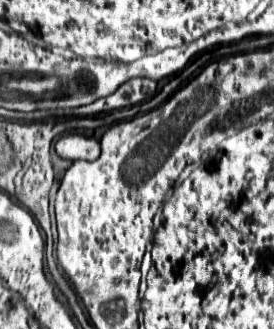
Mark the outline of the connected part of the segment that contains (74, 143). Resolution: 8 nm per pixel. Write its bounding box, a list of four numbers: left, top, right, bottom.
[54,134,100,160]

